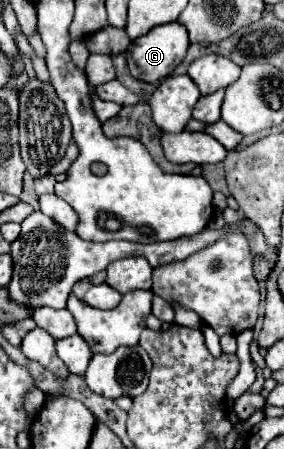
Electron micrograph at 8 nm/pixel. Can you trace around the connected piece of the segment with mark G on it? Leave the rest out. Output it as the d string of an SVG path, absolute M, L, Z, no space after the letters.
M161 24L147 32L147 36L139 36L139 40L131 42L127 50L127 56L133 58L133 62L129 62L131 76L143 82L163 80L181 64L187 48L189 36L183 24Z

